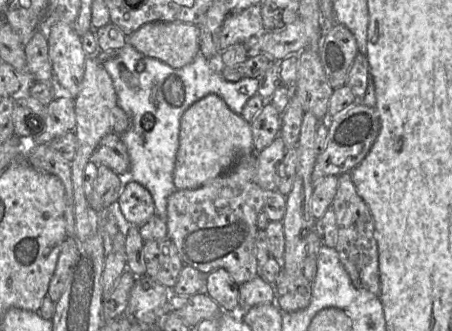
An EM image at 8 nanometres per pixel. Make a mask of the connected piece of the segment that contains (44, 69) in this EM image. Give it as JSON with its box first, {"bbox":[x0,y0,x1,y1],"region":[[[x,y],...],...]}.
{"bbox":[24,31,53,81],"region":[[[37,31],[25,45],[24,50],[27,69],[32,77],[36,81],[51,81],[53,69],[49,58],[47,37],[41,31]]]}

